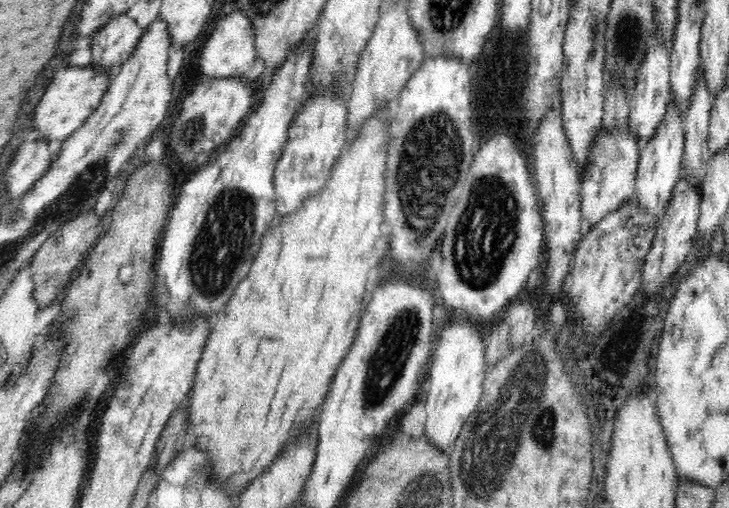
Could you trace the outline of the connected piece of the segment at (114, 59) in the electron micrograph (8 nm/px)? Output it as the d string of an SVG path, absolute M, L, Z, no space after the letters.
M125 14L111 18L91 37L91 66L110 70L124 64L140 42L142 30L134 19Z

